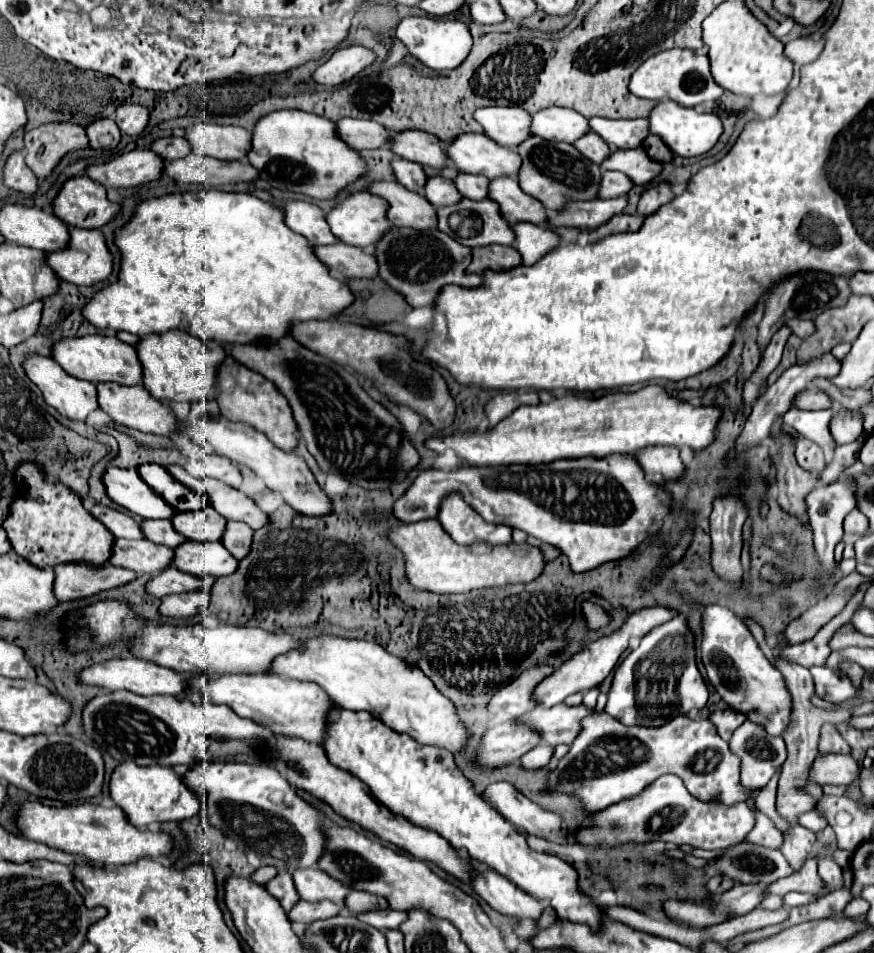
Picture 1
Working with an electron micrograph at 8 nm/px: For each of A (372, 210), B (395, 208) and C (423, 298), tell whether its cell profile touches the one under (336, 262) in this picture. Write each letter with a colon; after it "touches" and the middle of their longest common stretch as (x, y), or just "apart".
A: touches (354, 245)
B: apart
C: touches (377, 263)

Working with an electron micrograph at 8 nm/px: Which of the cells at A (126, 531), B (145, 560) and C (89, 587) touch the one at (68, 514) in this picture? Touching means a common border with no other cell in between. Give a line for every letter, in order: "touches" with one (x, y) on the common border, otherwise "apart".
A: touches (101, 523)
B: touches (111, 552)
C: touches (82, 564)

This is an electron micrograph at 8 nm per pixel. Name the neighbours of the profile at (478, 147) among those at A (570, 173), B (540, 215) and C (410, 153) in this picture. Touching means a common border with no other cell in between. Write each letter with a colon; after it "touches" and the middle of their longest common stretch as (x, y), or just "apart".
A: touches (521, 162)
B: touches (505, 176)
C: touches (447, 153)

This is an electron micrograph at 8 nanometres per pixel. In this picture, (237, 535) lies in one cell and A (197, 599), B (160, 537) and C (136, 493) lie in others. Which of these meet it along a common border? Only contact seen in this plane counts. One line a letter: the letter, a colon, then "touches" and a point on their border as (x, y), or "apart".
A: apart
B: apart
C: apart

